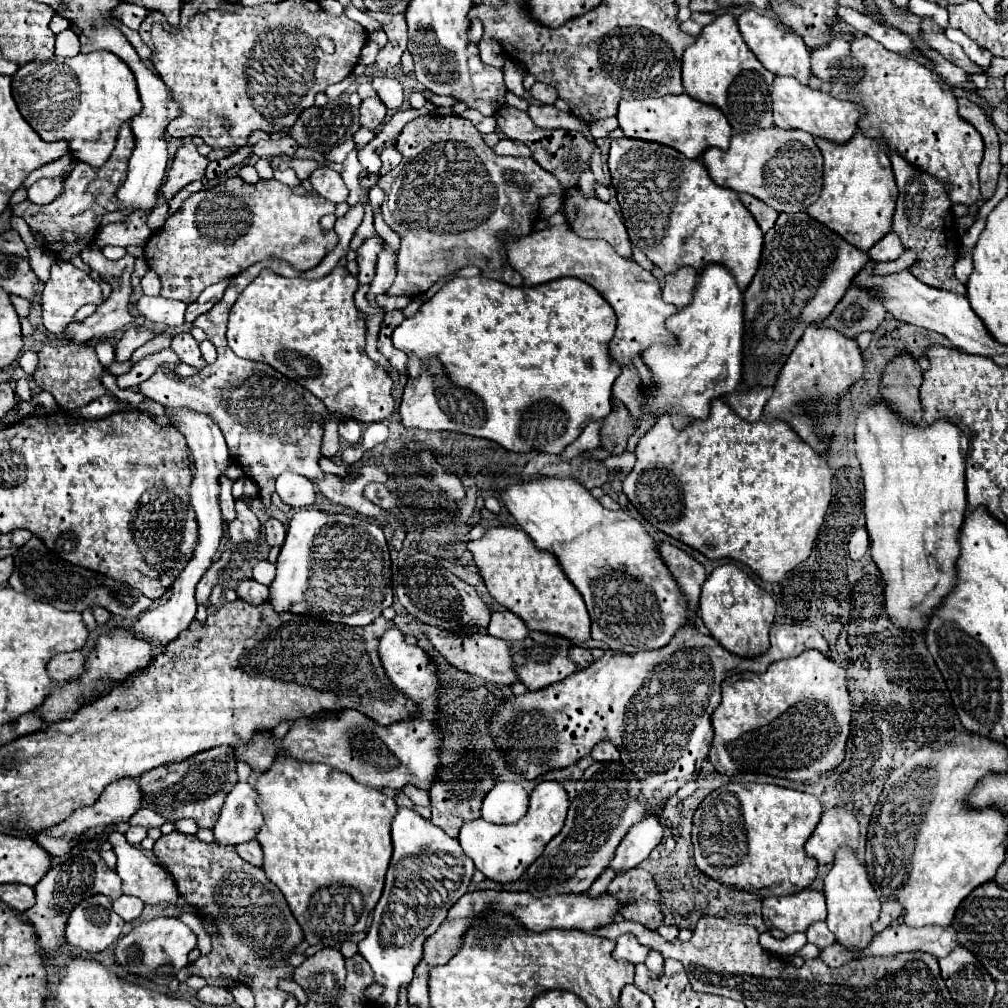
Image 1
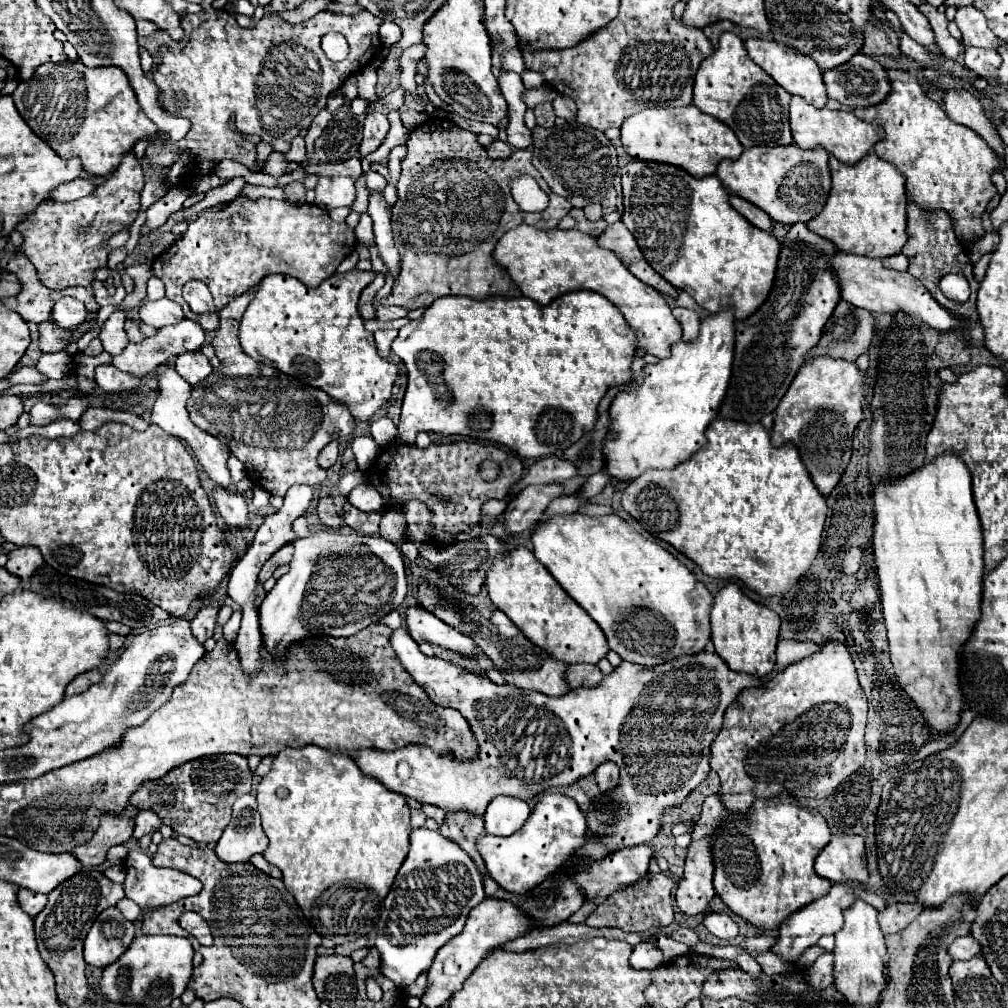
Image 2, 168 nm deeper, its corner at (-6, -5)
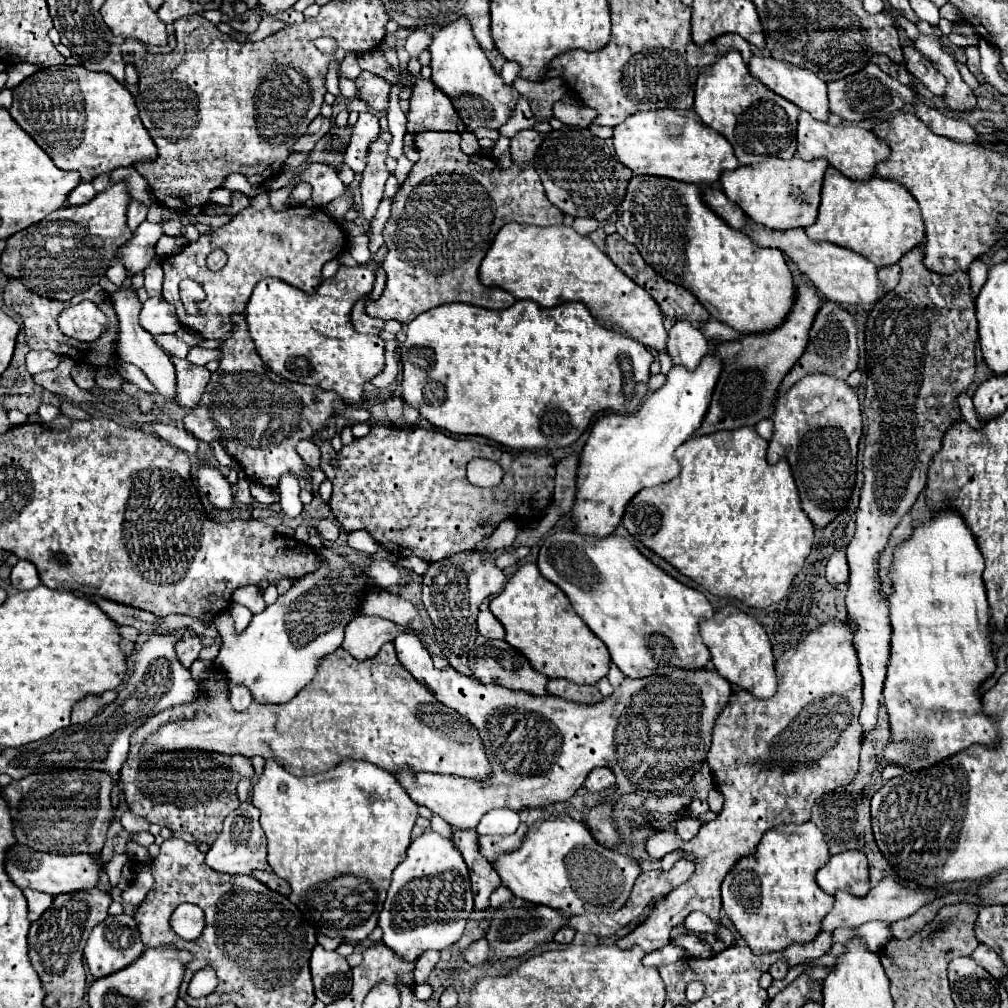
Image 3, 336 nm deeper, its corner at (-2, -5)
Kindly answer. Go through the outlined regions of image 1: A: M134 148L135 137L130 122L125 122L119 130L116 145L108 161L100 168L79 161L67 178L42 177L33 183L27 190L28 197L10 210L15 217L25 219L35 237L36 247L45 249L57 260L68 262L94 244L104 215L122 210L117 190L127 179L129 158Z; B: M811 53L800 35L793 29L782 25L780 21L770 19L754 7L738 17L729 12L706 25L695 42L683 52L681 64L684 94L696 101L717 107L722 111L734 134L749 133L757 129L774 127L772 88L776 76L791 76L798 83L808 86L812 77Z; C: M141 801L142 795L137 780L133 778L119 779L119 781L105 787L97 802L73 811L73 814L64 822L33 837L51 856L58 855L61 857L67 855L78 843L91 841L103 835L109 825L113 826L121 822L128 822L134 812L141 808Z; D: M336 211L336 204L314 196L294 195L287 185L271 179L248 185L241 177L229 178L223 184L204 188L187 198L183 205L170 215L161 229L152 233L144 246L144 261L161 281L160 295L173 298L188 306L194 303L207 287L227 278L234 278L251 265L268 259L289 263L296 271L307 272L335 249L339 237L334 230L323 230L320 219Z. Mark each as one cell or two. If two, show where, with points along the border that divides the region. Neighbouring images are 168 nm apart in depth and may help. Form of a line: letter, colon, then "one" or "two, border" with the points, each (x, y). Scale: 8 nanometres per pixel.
A: two, border (64, 178), (64, 190), (51, 203), (36, 204), (28, 197)
B: two, border (736, 18), (738, 33), (746, 46), (762, 64), (776, 75)
C: one
D: one

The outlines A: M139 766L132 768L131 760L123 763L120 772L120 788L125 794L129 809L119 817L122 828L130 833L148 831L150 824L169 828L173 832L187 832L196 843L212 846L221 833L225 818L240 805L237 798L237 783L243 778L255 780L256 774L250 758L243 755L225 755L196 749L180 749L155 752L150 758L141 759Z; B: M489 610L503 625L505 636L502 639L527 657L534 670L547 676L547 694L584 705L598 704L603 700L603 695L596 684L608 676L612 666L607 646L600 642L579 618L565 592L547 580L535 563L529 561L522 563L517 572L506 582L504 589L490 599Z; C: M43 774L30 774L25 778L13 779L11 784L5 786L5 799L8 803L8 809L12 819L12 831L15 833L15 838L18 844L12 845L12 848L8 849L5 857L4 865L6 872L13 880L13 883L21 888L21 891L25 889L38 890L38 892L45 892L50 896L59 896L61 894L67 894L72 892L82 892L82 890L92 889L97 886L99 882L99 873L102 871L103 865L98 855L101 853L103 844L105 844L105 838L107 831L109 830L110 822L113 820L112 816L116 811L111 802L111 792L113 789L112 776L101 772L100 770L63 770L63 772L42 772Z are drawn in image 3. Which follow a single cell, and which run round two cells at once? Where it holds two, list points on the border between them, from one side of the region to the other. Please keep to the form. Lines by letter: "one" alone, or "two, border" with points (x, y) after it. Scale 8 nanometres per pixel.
A: two, border (129, 808), (133, 813), (142, 816), (150, 823)
B: two, border (548, 679), (558, 677), (576, 683), (595, 685)
C: two, border (18, 843), (33, 847), (39, 851), (51, 853), (85, 852), (97, 856)

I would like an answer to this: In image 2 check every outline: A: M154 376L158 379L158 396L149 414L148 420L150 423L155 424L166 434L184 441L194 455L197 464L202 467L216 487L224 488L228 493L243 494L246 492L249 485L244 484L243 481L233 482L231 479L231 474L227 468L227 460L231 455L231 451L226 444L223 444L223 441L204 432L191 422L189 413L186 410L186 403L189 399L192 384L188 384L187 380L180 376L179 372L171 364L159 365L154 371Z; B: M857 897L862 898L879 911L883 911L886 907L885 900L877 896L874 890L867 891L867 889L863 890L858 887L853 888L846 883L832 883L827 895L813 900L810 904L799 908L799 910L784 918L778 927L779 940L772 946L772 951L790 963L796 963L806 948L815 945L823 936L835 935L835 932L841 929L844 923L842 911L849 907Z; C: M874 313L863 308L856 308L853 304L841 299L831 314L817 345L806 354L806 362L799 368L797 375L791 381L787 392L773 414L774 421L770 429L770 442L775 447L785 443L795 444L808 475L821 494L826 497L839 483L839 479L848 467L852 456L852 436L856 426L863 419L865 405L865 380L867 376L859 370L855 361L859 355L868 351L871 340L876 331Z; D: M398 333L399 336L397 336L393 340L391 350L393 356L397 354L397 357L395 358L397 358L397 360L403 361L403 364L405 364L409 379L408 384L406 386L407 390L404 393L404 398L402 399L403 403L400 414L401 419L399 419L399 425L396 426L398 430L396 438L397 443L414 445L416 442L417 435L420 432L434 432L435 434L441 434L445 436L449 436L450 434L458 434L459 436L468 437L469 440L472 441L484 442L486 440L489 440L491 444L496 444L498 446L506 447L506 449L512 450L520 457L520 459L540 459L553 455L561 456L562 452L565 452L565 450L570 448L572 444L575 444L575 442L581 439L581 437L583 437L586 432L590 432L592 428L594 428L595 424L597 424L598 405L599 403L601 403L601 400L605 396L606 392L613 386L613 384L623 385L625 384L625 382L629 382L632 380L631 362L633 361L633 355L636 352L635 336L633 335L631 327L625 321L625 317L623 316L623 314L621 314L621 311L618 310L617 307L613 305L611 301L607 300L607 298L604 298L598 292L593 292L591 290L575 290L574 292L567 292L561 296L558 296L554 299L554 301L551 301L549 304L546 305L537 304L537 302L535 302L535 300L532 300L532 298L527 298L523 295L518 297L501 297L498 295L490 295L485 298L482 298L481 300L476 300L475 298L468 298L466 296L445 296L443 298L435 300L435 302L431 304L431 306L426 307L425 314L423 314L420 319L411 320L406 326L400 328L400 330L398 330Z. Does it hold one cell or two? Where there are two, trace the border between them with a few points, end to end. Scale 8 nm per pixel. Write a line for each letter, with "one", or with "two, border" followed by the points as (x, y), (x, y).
A: one
B: one
C: two, border (806, 359), (811, 356), (827, 354), (836, 358), (854, 361)
D: one

